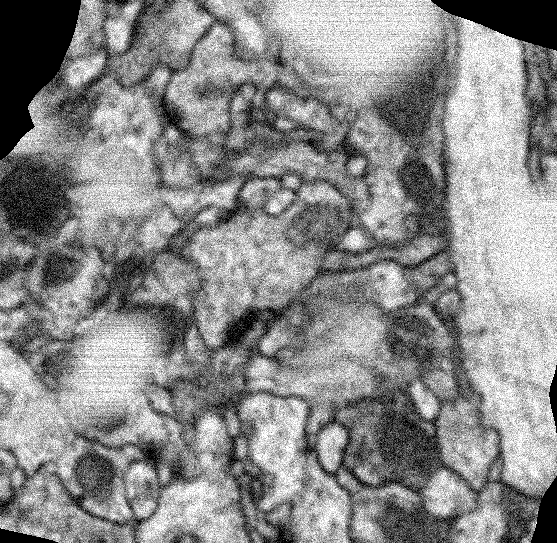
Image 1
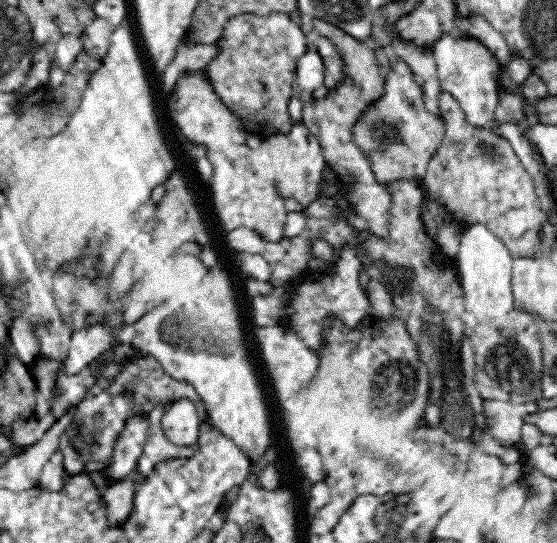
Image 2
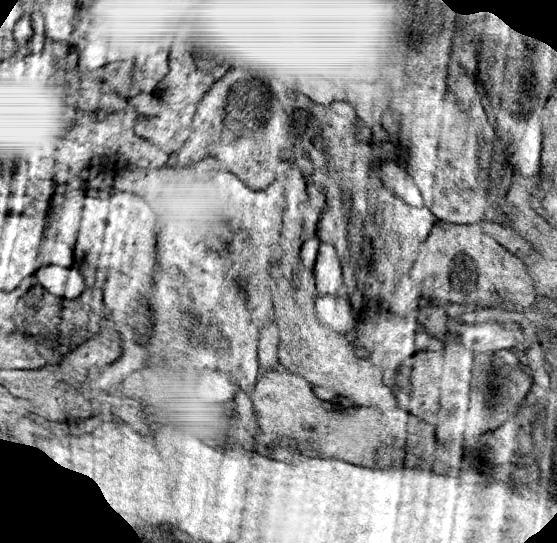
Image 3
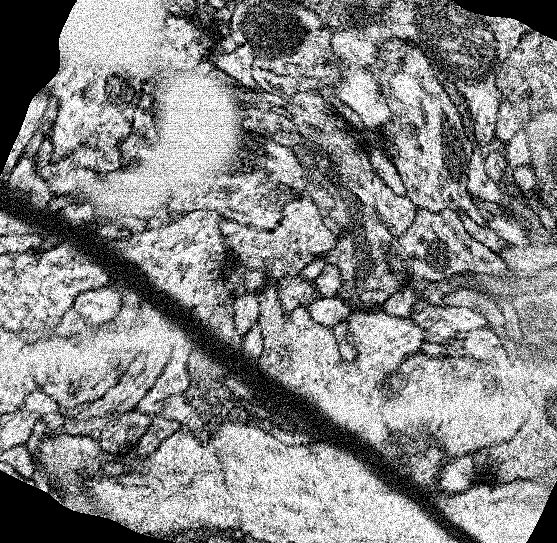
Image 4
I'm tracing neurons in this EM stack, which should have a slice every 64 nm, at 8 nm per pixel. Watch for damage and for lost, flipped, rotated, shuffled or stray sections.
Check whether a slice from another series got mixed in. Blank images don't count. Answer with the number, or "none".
none

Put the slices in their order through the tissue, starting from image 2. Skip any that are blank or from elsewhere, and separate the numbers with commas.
2, 4, 3, 1

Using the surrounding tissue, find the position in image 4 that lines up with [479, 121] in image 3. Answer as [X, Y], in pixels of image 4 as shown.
[436, 94]

